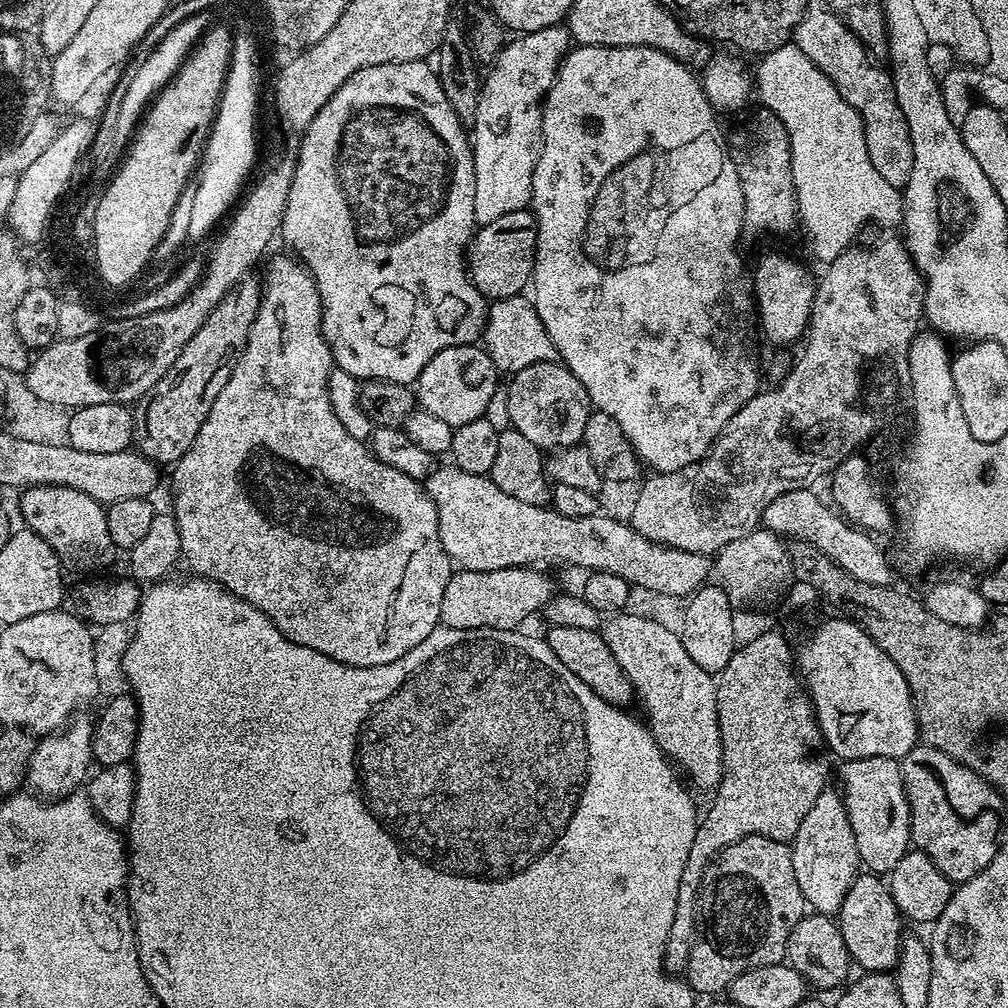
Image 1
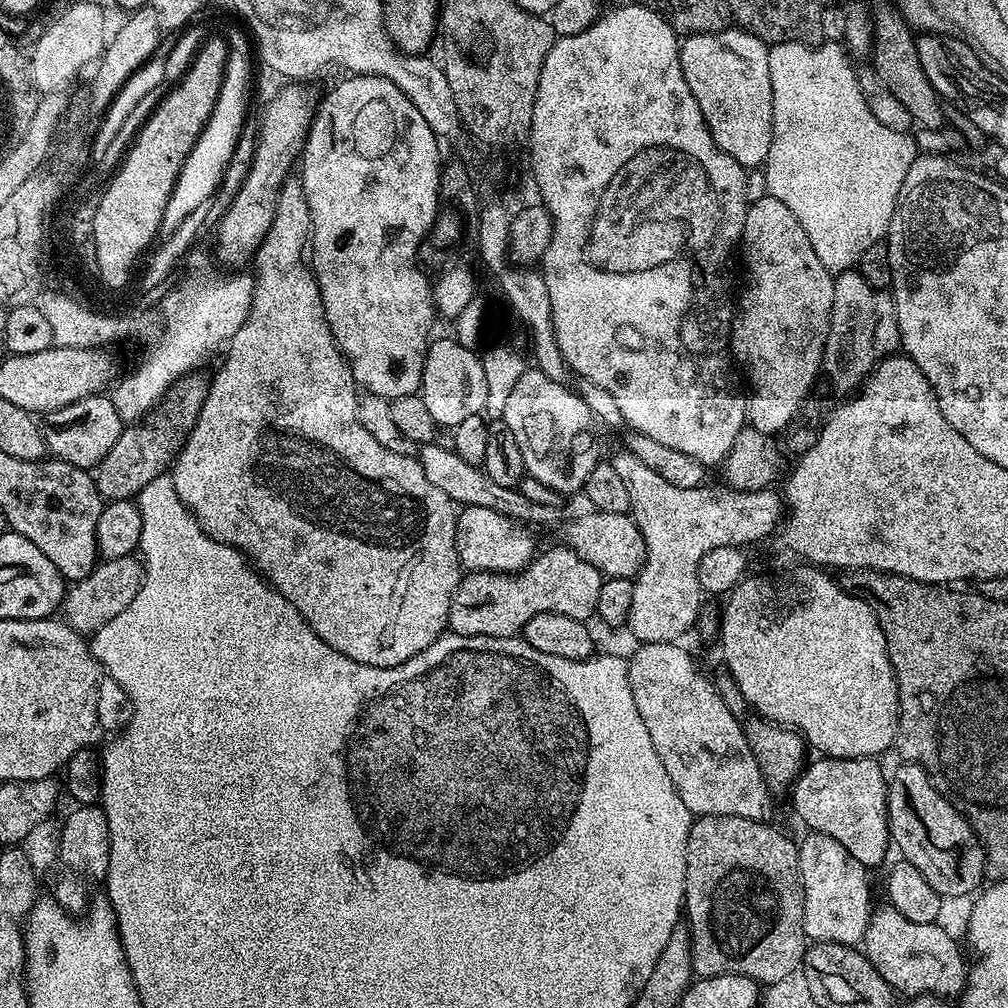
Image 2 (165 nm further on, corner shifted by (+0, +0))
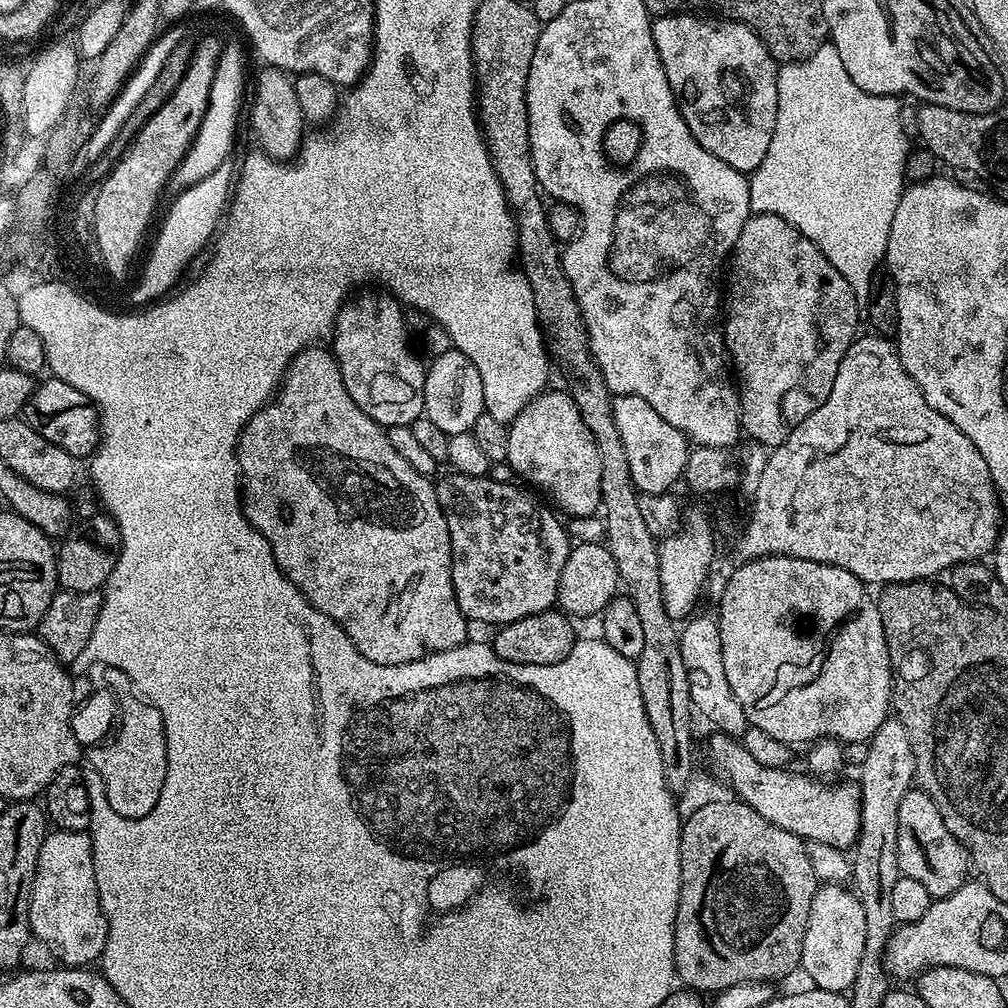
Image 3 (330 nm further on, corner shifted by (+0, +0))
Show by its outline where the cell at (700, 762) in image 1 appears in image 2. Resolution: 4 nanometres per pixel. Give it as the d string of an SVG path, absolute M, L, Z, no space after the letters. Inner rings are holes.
M679 643L640 644L637 652L628 660L628 670L632 677L634 704L638 706L646 730L654 742L654 750L670 774L670 782L678 790L682 802L696 816L737 816L751 820L771 821L773 789L768 787L762 770L748 745L748 734L743 723L736 721L728 704L716 693L716 688L700 673L692 656Z

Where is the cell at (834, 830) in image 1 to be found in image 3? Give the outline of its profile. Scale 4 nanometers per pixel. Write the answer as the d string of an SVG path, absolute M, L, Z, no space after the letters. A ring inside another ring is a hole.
M820 884L810 902L808 929L802 942L800 968L812 979L811 983L827 992L847 993L858 974L862 954L866 946L866 914L862 914L862 902L858 902L855 891L843 884Z

